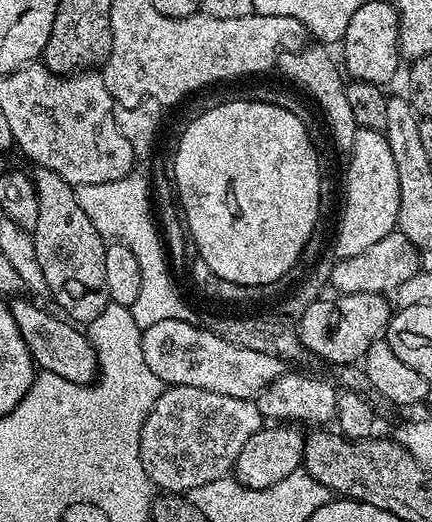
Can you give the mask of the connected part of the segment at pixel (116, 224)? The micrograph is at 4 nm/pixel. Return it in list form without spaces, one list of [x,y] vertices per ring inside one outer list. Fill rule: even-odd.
[[[133,173],[122,177],[118,181],[104,181],[98,185],[82,185],[75,188],[78,197],[78,205],[82,205],[82,213],[90,217],[90,225],[98,229],[98,233],[105,241],[119,241],[130,253],[134,253],[138,261],[138,269],[142,273],[142,285],[138,288],[138,297],[134,297],[130,308],[130,318],[138,321],[141,329],[154,325],[158,321],[170,321],[171,319],[181,319],[187,323],[193,322],[194,307],[187,303],[180,296],[180,291],[176,288],[176,279],[172,276],[172,271],[168,268],[168,259],[164,256],[164,243],[160,240],[160,231],[156,228],[156,219],[152,216],[152,195],[148,192],[148,179],[139,173]]]

